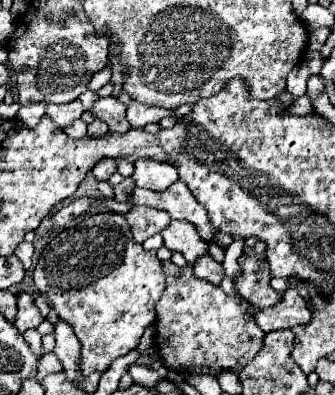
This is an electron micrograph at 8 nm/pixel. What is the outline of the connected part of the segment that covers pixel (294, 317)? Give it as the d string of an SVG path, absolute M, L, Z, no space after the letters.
M289 278L289 288L283 292L281 302L277 302L277 306L261 308L255 312L255 322L263 332L293 328L297 324L309 322L311 312L307 308L305 298L299 296L295 284L297 284L297 280Z

